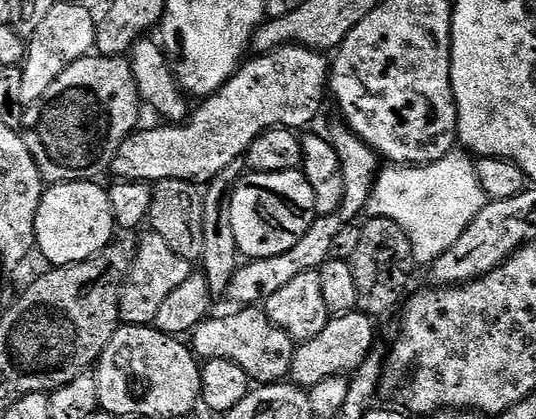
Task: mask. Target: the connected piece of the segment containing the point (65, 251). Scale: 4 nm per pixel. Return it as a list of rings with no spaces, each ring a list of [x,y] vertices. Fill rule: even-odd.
[[[95,181],[57,183],[44,190],[37,209],[35,247],[51,267],[80,263],[112,246],[117,234],[113,205],[109,205],[108,188],[99,185]]]

